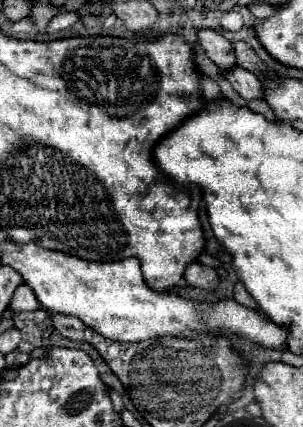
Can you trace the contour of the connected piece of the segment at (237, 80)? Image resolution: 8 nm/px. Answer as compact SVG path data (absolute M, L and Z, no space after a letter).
M236 67L236 69L228 71L228 73L224 73L224 77L230 81L230 85L236 89L236 93L238 93L242 99L246 99L246 101L264 99L262 83L256 79L254 73Z

